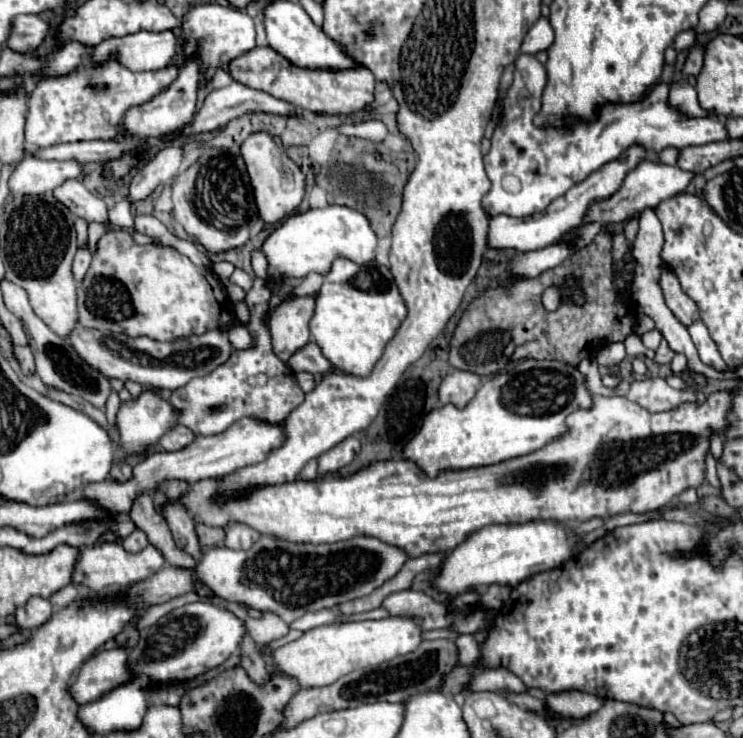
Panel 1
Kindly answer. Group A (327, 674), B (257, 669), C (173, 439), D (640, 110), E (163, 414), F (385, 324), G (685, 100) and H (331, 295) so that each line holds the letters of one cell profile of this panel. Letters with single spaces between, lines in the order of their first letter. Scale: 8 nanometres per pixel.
A
B
C
D
E
F H
G

